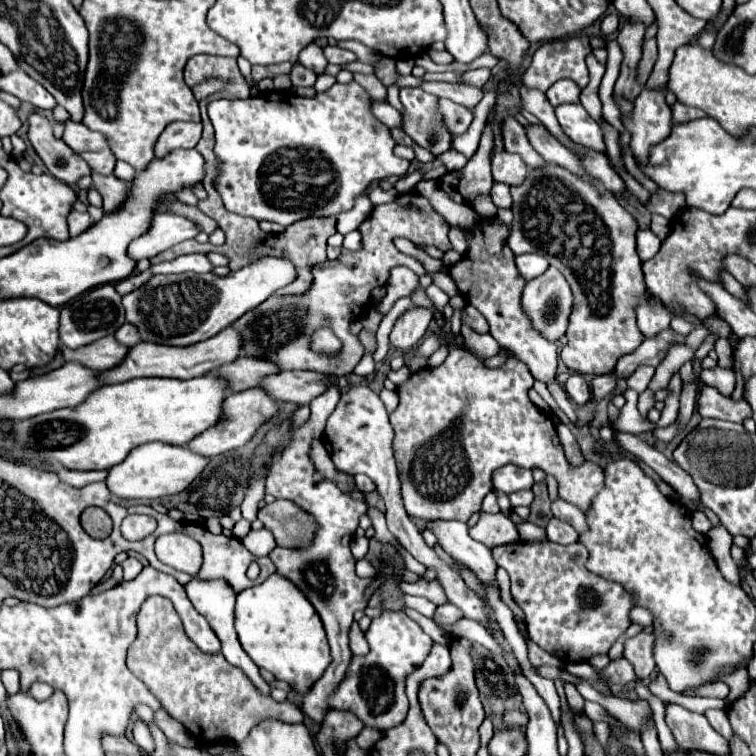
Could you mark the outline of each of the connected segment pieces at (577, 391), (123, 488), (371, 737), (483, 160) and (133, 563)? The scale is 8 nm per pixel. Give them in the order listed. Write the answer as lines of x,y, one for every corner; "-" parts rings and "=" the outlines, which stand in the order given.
572,373
564,383
564,387
566,387
566,393
572,397
572,401
576,401
578,405
586,405
590,401
590,385
582,375
=
144,443
128,453
128,457
108,471
106,487
120,499
156,499
184,491
194,477
206,467
208,459
200,457
186,447
=
364,727
356,737
354,737
354,741
356,741
356,745
360,747
360,749
372,749
372,745
378,741
382,737
382,731
376,731
376,729
368,729
368,727
=
488,125
482,133
476,155
466,163
466,167
460,171
450,171
440,179
442,185
452,185
454,193
450,197
454,201
470,203
476,195
482,195
482,193
486,195
488,189
492,187
492,175
490,175
492,139
494,139
494,135
=
128,557
122,563
122,569
124,569
124,581
130,581
130,579
134,579
142,571
142,563
138,559
134,559
134,557

